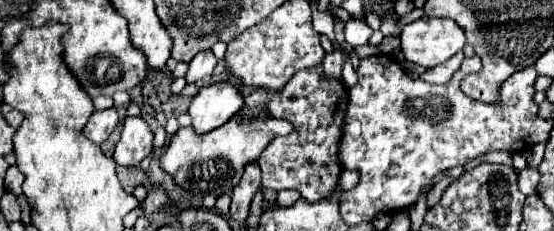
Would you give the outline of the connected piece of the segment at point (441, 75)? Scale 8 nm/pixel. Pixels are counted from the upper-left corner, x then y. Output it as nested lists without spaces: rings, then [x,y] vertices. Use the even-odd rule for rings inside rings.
[[[457,52],[457,56],[449,58],[445,64],[439,64],[437,68],[431,68],[431,70],[423,72],[423,74],[421,74],[421,80],[425,80],[425,82],[433,82],[433,84],[445,84],[445,82],[449,82],[451,76],[459,70],[463,58],[465,58],[463,52]]]

